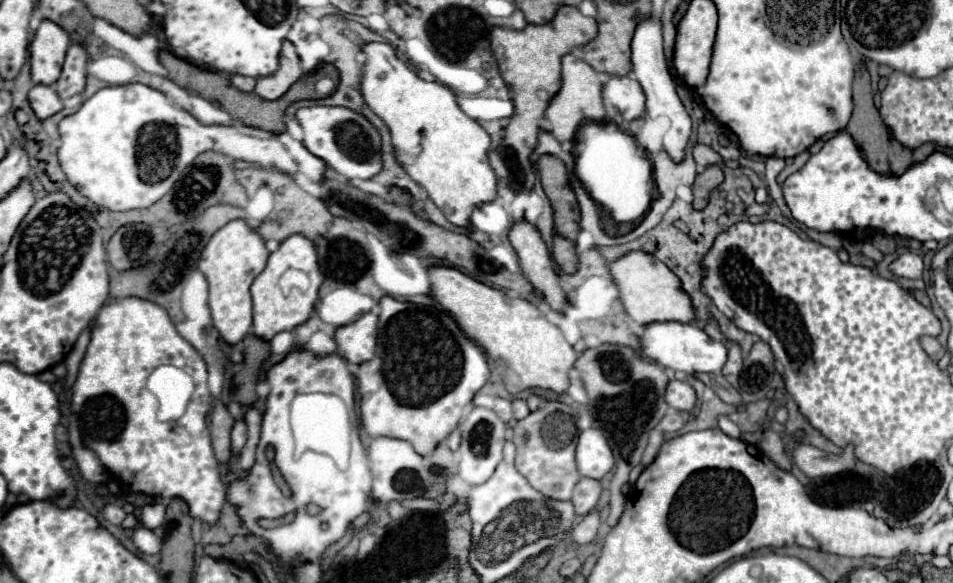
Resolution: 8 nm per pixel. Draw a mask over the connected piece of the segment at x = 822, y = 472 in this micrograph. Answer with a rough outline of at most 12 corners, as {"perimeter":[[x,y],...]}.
{"perimeter":[[812,445],[794,451],[794,463],[808,477],[852,471],[852,447],[824,453]]}

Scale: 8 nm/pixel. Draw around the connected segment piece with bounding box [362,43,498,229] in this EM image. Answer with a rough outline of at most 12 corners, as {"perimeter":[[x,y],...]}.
{"perimeter":[[368,43],[362,95],[452,225],[496,199],[490,135]]}

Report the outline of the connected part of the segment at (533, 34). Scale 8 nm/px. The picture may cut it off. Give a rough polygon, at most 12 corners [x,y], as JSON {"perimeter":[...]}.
{"perimeter":[[562,7],[546,25],[496,27],[492,53],[516,113],[500,155],[516,191],[562,85],[562,57],[596,39],[596,19]]}

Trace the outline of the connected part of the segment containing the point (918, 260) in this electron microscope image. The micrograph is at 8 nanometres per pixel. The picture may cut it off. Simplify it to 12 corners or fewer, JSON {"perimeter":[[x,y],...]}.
{"perimeter":[[907,251],[890,269],[898,277],[918,279],[924,271],[920,254]]}

